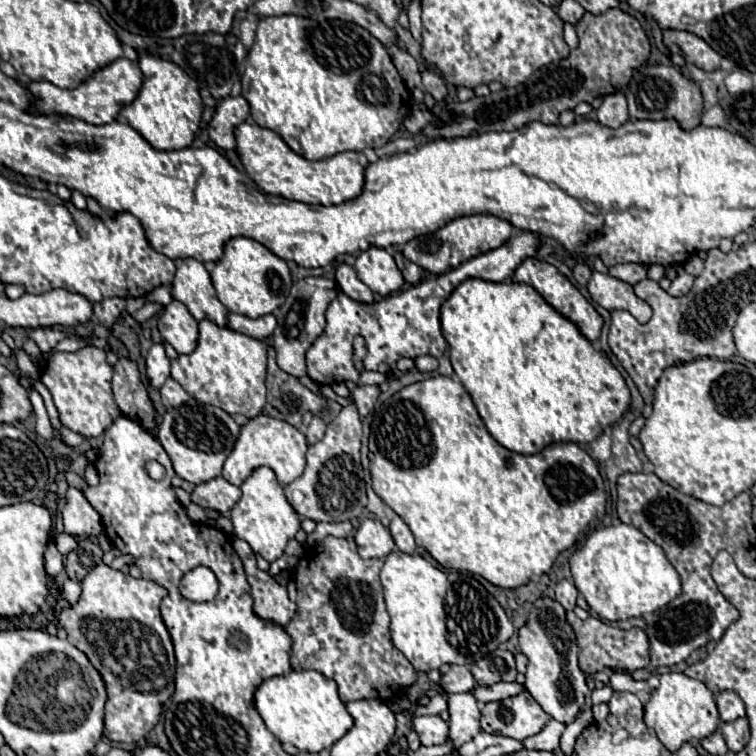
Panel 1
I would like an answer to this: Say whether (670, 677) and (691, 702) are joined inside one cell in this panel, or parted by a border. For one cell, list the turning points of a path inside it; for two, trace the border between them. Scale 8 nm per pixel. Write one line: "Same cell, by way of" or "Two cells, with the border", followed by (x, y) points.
Same cell, by way of (682, 688)

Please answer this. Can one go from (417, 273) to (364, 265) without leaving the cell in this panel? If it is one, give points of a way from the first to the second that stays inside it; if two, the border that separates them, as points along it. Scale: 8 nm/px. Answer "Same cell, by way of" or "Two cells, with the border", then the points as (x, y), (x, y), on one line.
Two cells, with the border (393, 255), (393, 258), (395, 259), (395, 264), (397, 264), (397, 268), (399, 268), (399, 270), (401, 271), (401, 274), (403, 275), (405, 282)

